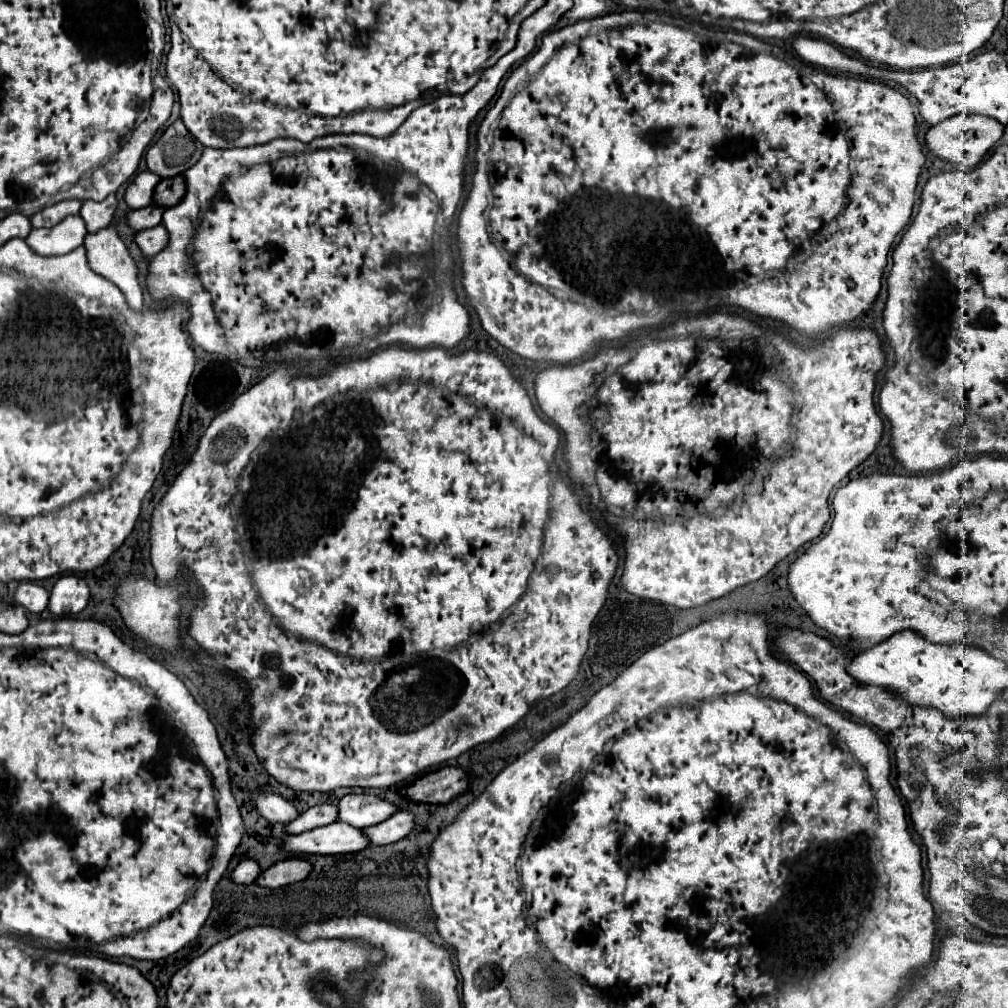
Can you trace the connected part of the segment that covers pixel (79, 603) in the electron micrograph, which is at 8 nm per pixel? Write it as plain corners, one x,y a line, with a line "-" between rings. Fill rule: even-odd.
62,576
50,594
48,610
54,616
72,616
86,608
90,600
90,588
88,584
78,576

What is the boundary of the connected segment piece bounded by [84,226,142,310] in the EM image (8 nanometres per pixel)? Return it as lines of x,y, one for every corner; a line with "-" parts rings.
108,226
100,232
88,234
84,246
88,250
90,268
104,278
110,278
124,292
130,308
142,310
142,286
138,282
138,268
116,228

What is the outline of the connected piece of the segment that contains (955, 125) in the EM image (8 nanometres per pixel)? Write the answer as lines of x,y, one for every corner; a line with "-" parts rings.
974,114
974,116
952,116
952,118
932,126
926,132
926,144
942,160
956,162
964,168
974,168
984,158
984,154
1000,140
1002,132
1004,132
1004,126
990,116
978,116
978,114

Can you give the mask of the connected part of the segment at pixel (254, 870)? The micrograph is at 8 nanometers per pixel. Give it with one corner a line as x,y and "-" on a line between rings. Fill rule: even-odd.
246,858
246,860
242,860
238,866
236,866
236,870
232,872
232,878
234,878
234,882
238,882
238,884
254,884
256,882
256,878
260,876
260,866
258,866
258,862
256,860
252,860
252,858

